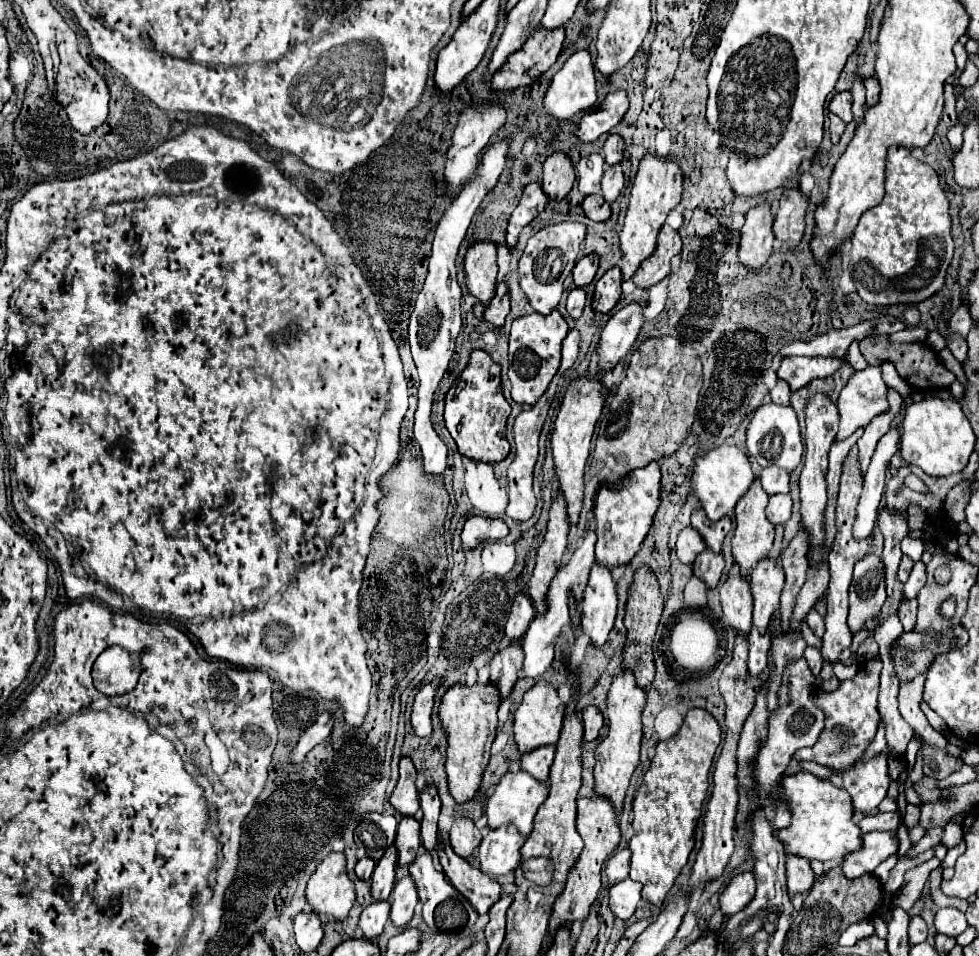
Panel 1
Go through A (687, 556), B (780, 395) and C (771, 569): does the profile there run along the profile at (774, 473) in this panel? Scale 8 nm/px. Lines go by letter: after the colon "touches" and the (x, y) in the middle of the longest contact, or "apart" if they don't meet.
A: apart
B: apart
C: apart

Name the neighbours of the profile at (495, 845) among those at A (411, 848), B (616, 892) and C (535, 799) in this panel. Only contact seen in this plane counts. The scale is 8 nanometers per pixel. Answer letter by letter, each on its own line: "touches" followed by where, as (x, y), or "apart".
A: apart
B: apart
C: touches (514, 826)

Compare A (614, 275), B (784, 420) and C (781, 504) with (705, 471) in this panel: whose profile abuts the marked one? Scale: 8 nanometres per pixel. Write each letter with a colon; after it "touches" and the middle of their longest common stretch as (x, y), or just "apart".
A: apart
B: touches (750, 459)
C: apart

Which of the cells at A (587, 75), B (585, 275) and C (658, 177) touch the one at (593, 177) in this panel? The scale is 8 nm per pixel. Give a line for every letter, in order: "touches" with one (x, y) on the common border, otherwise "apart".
A: apart
B: apart
C: apart

